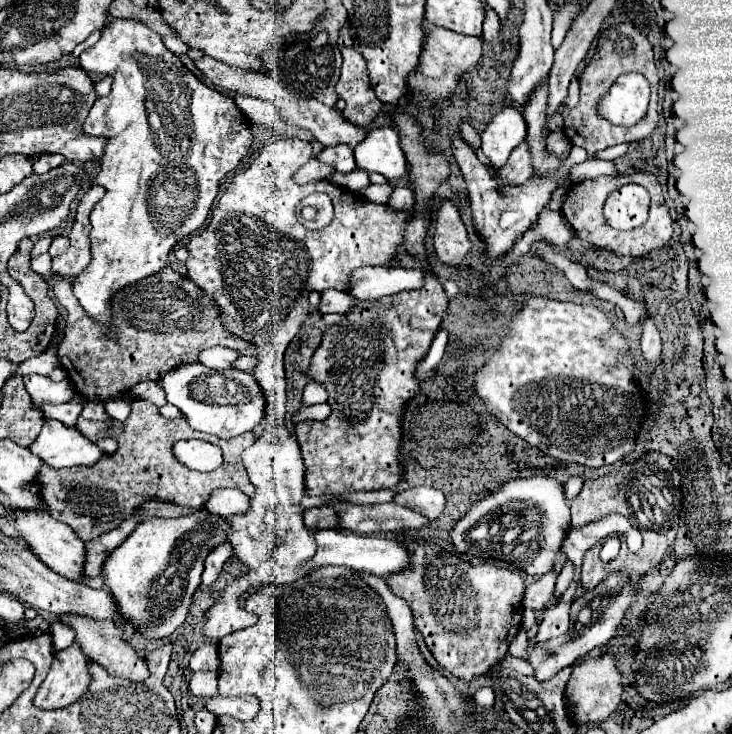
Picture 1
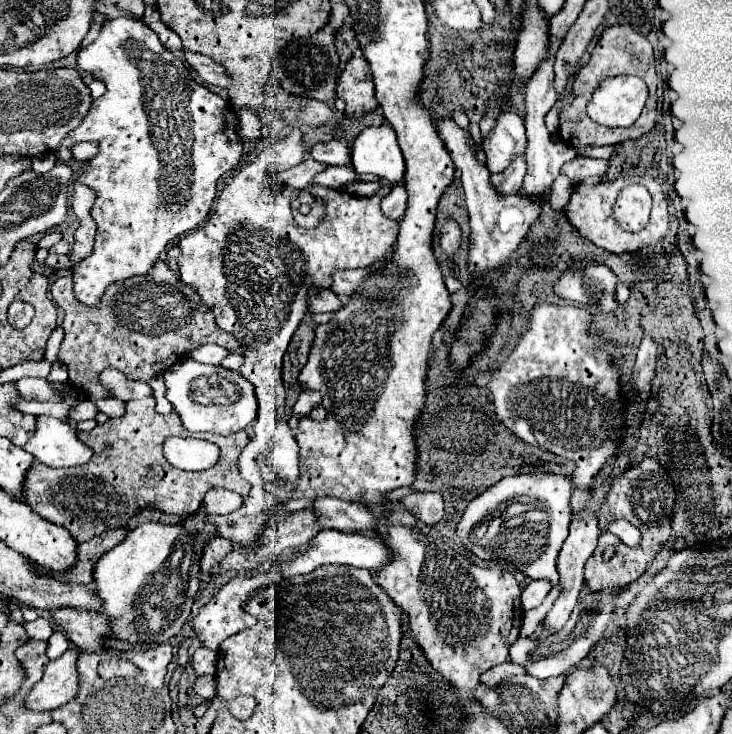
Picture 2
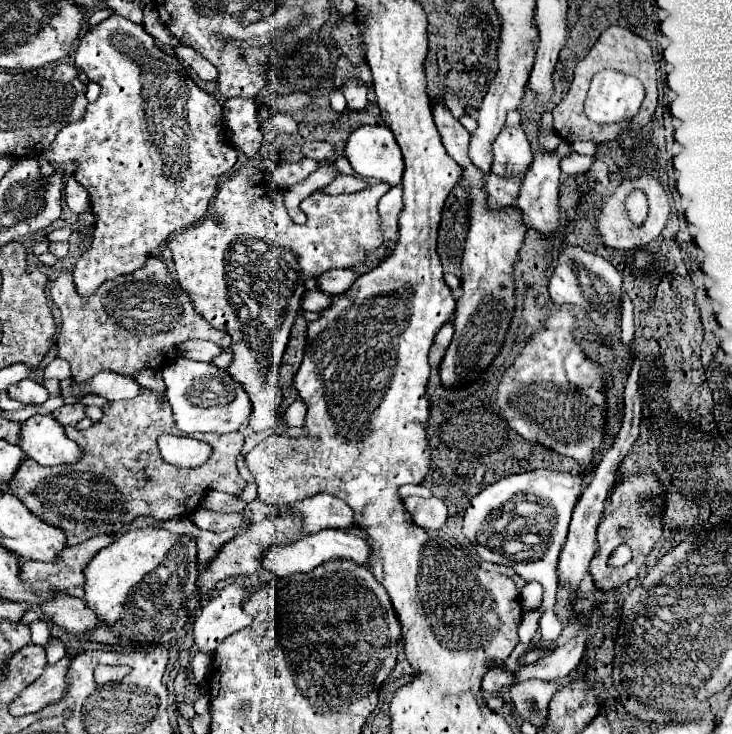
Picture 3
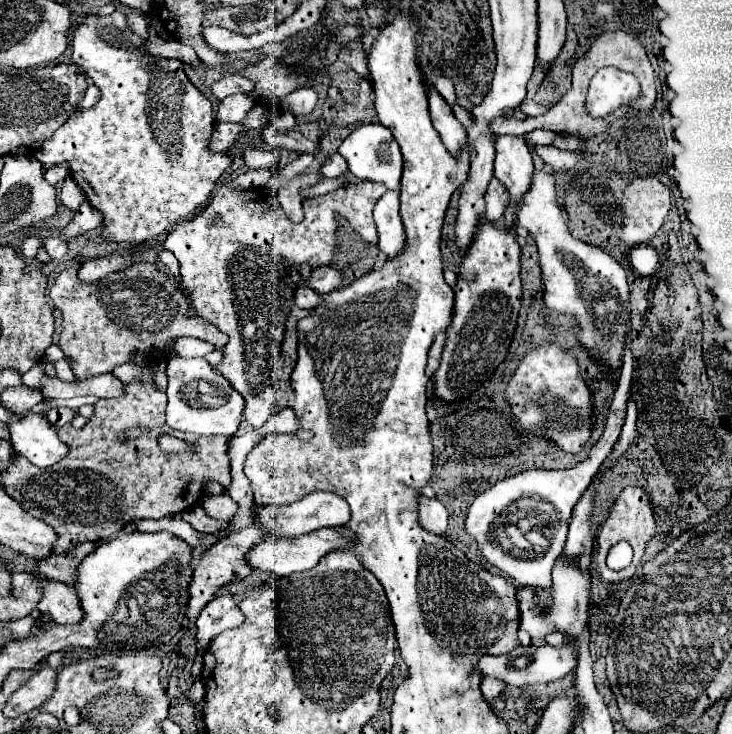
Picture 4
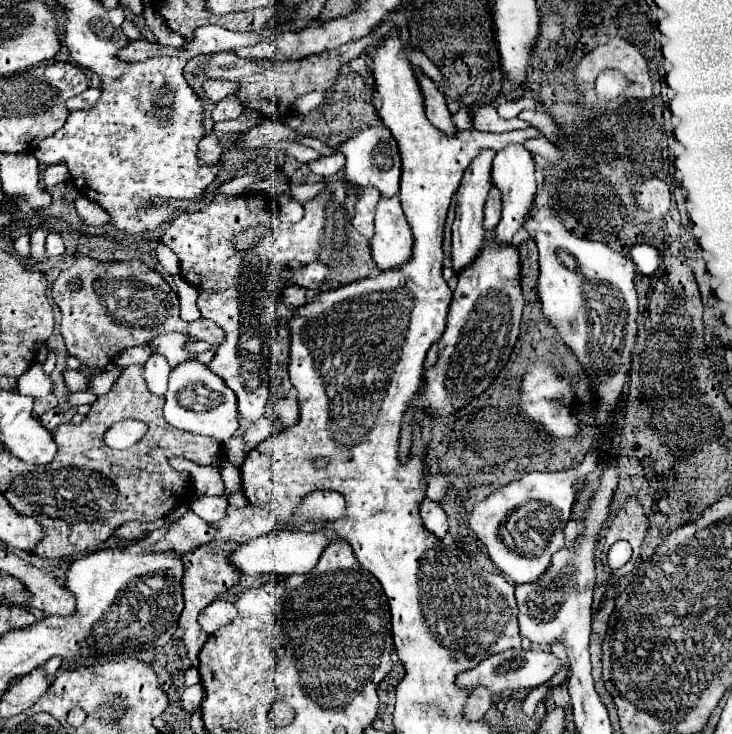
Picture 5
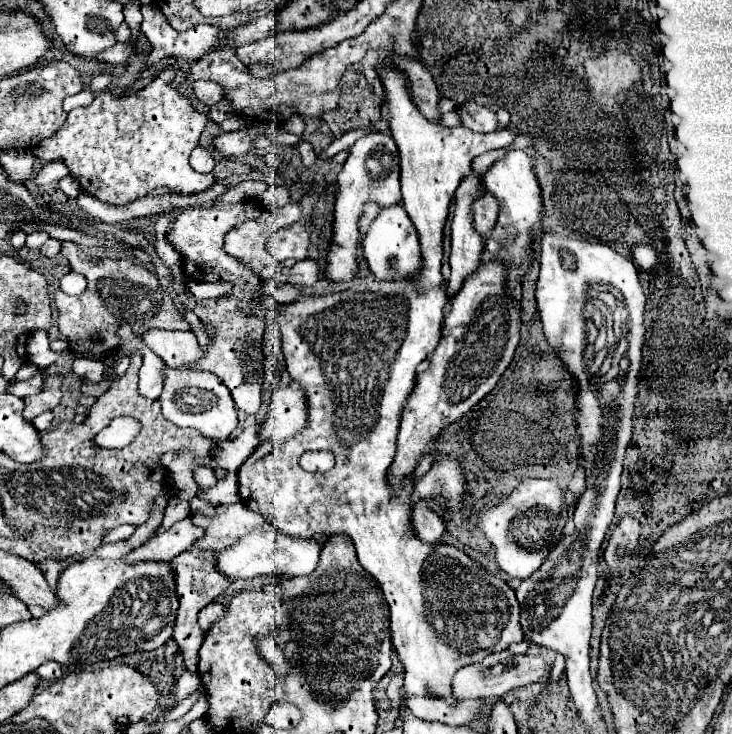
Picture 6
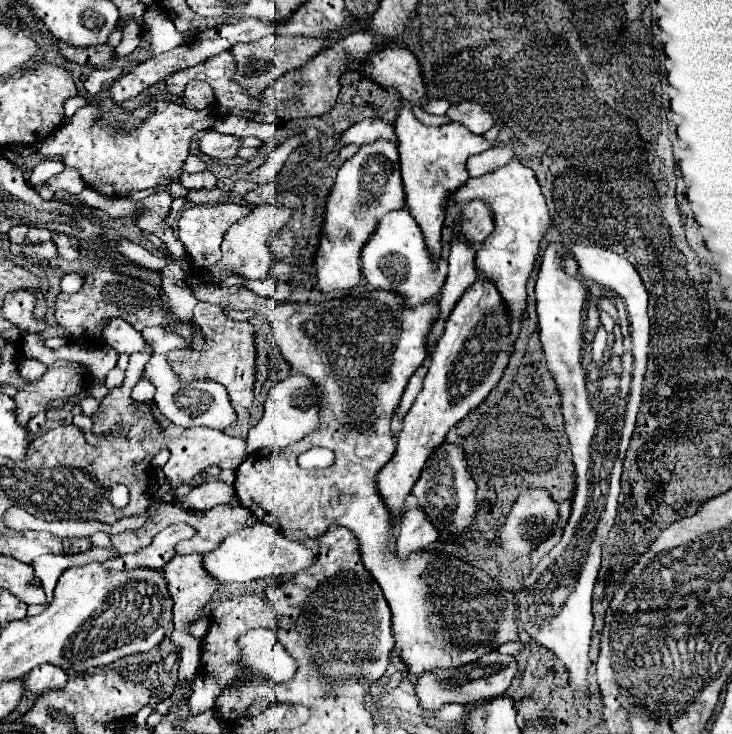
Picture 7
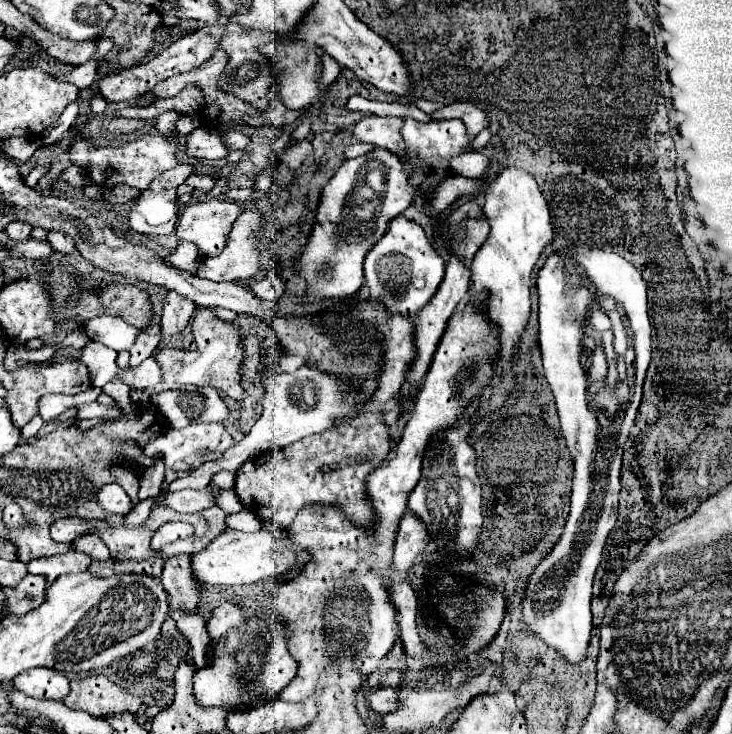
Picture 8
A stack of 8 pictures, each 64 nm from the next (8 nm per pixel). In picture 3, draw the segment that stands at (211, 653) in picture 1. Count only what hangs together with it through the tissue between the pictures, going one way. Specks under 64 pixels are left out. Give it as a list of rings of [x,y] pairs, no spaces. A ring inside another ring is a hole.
[[[196,652],[194,660],[192,660],[192,672],[194,672],[196,682],[206,680],[206,676],[210,672],[210,666],[212,666],[212,660],[214,660],[214,654],[210,654],[210,652]]]

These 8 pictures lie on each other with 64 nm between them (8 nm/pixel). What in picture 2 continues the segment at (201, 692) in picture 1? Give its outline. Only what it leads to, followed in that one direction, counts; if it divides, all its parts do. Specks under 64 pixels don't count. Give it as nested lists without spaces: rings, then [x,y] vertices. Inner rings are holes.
[[[206,674],[204,676],[198,676],[194,680],[194,692],[206,700],[214,698],[216,696],[216,678],[212,674]]]

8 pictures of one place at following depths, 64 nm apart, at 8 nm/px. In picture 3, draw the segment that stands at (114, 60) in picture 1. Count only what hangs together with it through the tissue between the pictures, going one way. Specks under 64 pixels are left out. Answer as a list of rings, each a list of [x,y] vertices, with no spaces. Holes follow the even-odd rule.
[[[122,16],[106,18],[80,38],[74,60],[86,72],[88,80],[102,86],[102,94],[96,102],[88,104],[80,122],[60,130],[52,148],[44,150],[42,156],[52,164],[58,164],[58,158],[74,160],[78,164],[76,180],[90,194],[92,214],[96,218],[94,240],[74,266],[76,292],[88,298],[106,280],[144,268],[146,260],[170,234],[186,230],[188,224],[206,216],[218,178],[236,164],[238,150],[226,138],[224,106],[212,94],[198,88],[188,78],[182,62],[158,48],[142,24],[134,24]]]

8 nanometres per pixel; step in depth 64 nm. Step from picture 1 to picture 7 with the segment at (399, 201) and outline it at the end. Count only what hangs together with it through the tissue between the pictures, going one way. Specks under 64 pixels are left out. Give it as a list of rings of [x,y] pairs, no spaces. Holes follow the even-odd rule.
[[[408,208],[388,212],[376,226],[374,234],[362,248],[362,270],[372,288],[390,288],[404,296],[404,304],[422,304],[432,296],[438,296],[448,274],[447,261],[439,258],[438,268],[424,248],[422,232]]]

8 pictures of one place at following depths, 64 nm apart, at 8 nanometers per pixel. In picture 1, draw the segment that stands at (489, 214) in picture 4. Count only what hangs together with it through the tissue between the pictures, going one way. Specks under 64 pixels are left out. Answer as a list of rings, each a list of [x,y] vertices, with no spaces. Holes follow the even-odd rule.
[[[524,140],[512,150],[506,166],[500,168],[498,174],[502,178],[506,178],[508,184],[524,184],[528,178],[532,178],[532,170],[534,170],[534,166],[532,166],[530,144]]]

